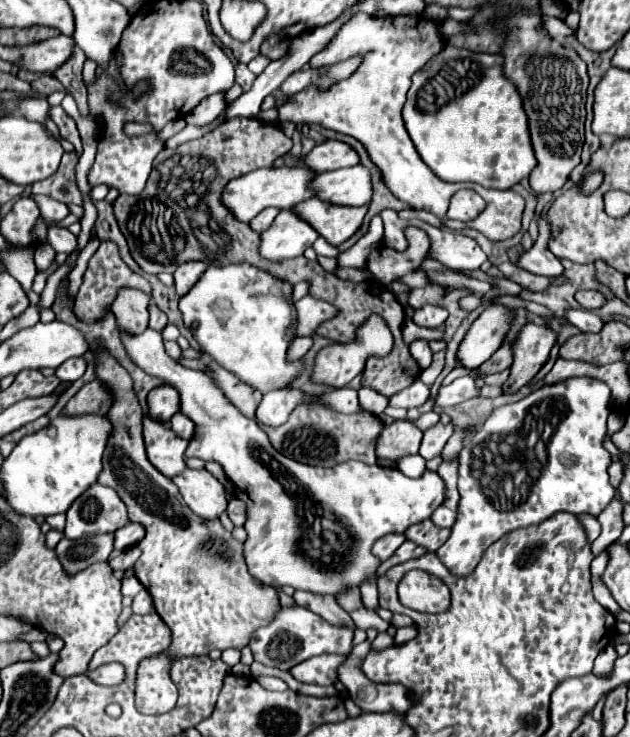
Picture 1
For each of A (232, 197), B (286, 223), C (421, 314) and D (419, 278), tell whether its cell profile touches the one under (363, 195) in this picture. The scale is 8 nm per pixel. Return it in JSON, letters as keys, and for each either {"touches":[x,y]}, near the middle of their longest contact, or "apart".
{"A":{"touches":[310,188]},"B":"apart","C":"apart","D":"apart"}

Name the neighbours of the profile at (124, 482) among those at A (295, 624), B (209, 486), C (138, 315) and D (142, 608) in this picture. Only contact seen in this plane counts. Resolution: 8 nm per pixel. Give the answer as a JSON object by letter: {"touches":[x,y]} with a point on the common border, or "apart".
{"A":{"touches":[263,626]},"B":{"touches":[186,505]},"C":"apart","D":{"touches":[151,598]}}

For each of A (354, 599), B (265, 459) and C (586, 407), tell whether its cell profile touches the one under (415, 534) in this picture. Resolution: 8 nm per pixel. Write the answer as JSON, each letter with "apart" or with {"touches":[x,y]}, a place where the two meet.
{"A":"apart","B":{"touches":[415,524]},"C":{"touches":[444,541]}}

